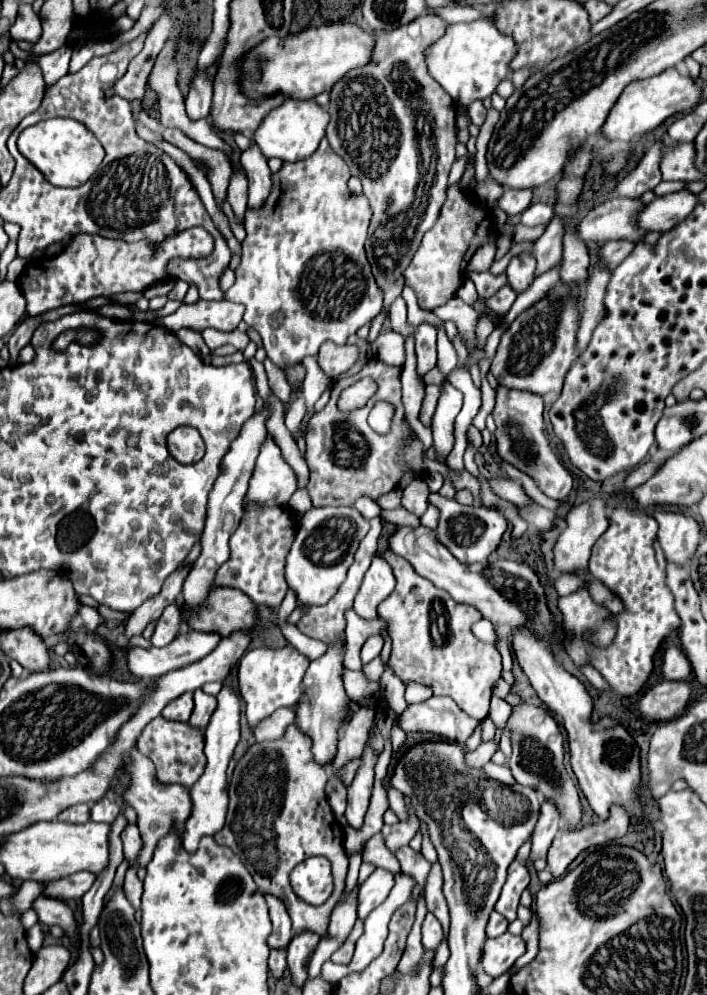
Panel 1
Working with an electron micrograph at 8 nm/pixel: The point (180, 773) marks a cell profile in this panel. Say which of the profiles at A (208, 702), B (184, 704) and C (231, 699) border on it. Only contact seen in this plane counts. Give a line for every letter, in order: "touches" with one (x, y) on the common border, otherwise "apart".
A: touches (195, 727)
B: touches (173, 719)
C: touches (205, 760)

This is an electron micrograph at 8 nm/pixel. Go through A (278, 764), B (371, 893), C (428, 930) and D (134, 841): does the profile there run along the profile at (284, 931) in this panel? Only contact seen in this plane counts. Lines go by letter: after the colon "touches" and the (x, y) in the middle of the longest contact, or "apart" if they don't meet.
A: touches (285, 910)
B: apart
C: apart
D: apart

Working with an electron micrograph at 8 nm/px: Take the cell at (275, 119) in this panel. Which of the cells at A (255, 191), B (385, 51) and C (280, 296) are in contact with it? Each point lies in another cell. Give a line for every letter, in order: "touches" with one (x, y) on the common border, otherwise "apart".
A: touches (260, 151)
B: touches (327, 123)
C: touches (308, 156)

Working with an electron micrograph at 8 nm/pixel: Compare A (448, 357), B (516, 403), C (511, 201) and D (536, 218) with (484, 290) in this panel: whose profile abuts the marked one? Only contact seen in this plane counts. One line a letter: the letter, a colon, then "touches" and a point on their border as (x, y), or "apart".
A: apart
B: apart
C: apart
D: apart

